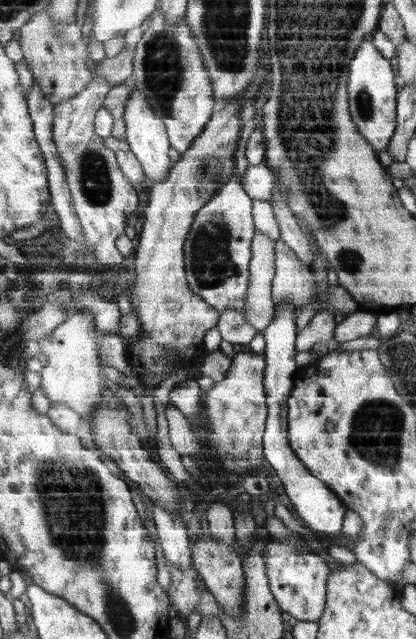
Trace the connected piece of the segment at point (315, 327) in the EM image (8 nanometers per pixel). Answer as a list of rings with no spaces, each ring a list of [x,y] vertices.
[[[330,310],[317,311],[311,320],[296,333],[294,347],[297,352],[310,350],[313,344],[319,344],[333,338],[335,327],[334,314]]]

